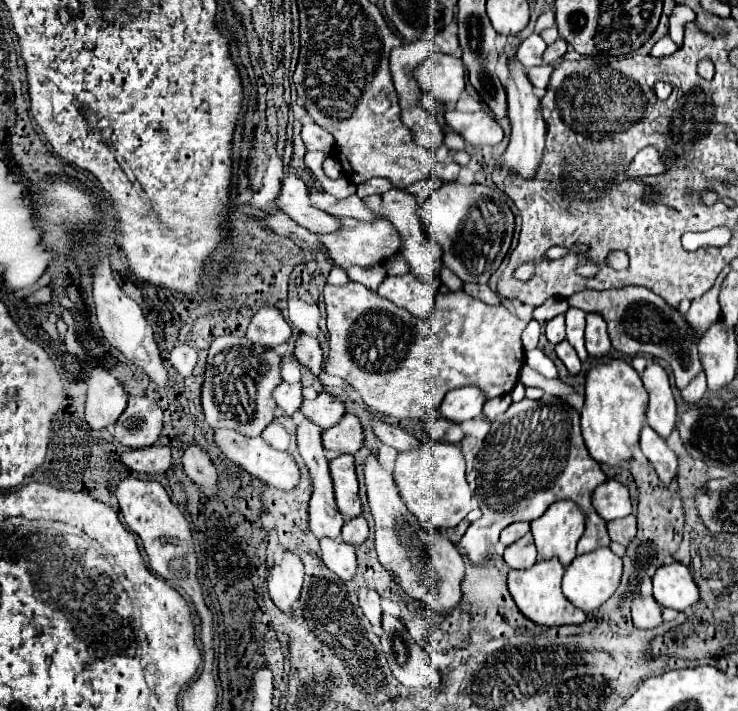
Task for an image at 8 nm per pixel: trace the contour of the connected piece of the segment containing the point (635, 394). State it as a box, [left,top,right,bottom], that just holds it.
[582,360,648,468]

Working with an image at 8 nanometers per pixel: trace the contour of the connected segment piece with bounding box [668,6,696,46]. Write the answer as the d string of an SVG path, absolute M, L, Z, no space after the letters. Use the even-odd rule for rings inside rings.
M674 6L674 12L672 12L672 16L670 16L670 38L672 38L672 42L676 44L676 46L680 46L682 44L682 36L684 36L684 24L688 22L688 20L692 20L692 18L696 18L694 16L694 12L688 8L688 6Z

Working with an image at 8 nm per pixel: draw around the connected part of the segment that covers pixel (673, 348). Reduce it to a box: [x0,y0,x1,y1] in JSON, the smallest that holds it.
[566,286,706,404]

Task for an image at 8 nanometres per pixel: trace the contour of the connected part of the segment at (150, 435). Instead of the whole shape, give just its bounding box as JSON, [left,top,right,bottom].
[114,396,162,450]

